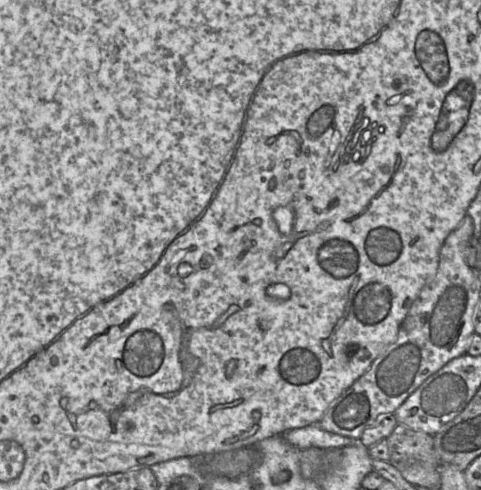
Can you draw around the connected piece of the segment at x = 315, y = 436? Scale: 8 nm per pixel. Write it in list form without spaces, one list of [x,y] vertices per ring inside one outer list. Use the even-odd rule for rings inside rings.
[[[310,425],[303,428],[292,429],[285,432],[282,436],[289,444],[300,450],[308,448],[343,448],[359,442],[346,436],[327,432],[319,425]]]

